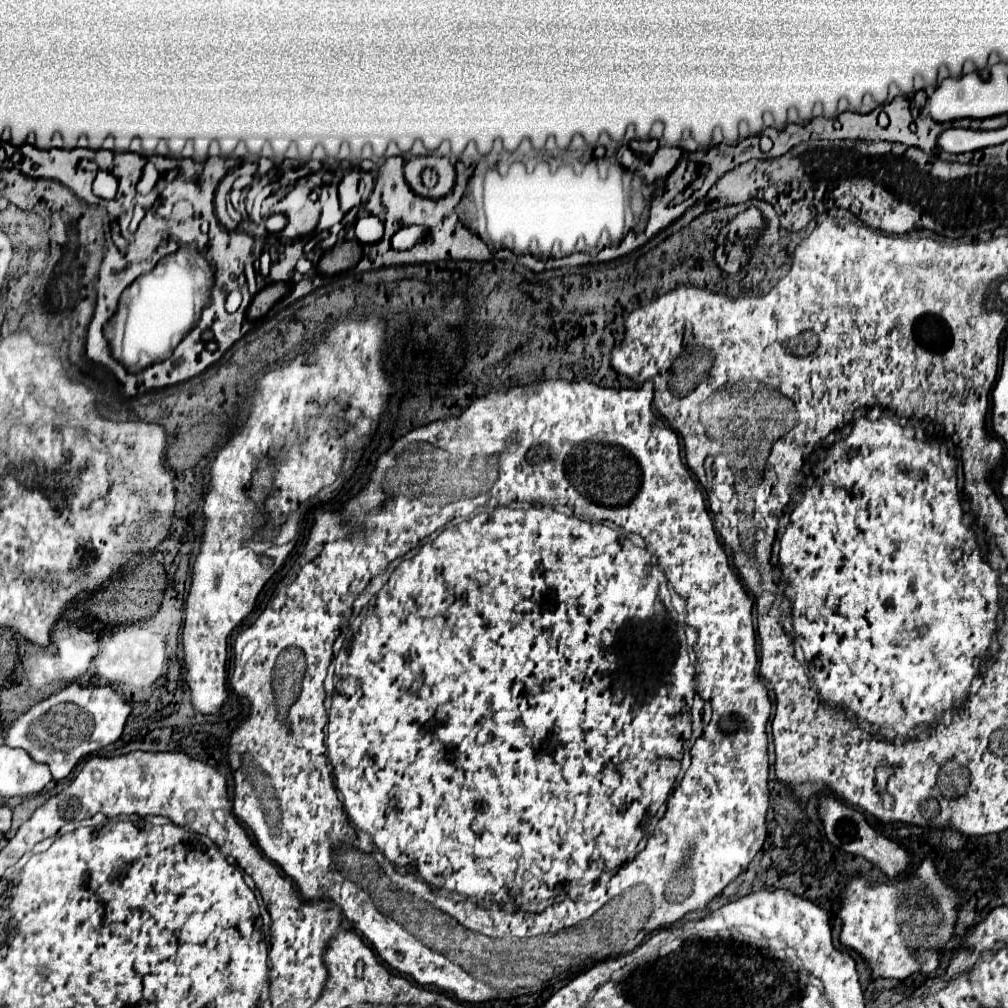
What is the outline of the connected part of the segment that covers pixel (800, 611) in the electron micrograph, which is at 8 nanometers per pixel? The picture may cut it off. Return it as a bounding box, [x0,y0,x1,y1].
[778,418,1000,736]

